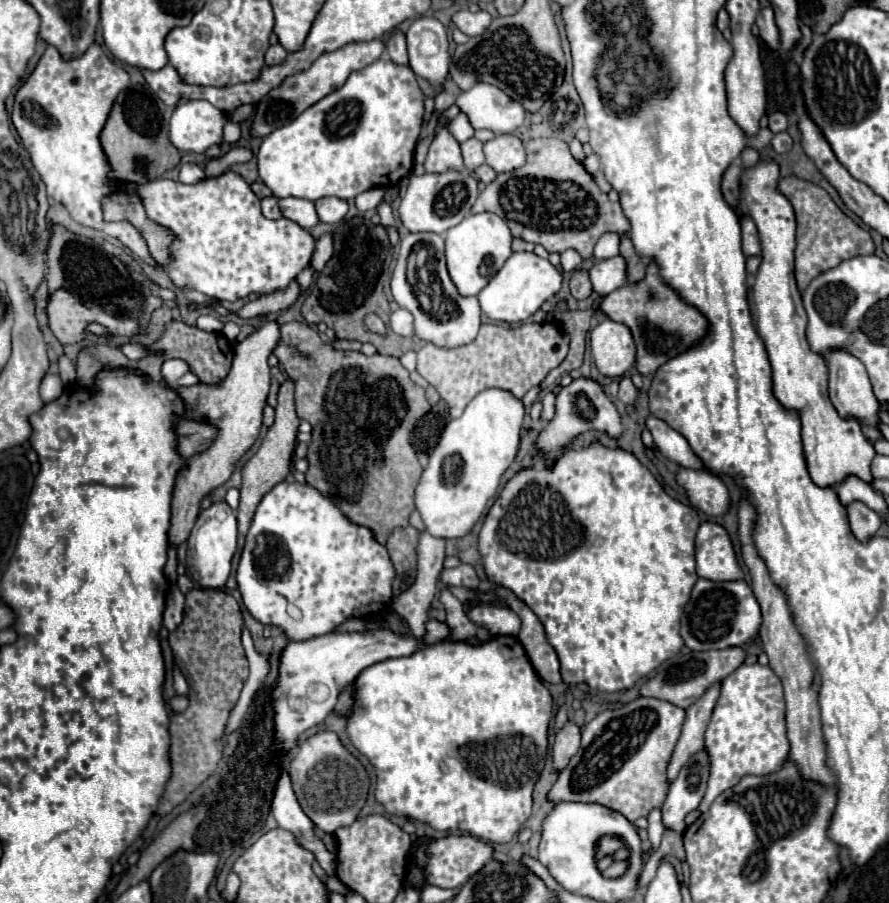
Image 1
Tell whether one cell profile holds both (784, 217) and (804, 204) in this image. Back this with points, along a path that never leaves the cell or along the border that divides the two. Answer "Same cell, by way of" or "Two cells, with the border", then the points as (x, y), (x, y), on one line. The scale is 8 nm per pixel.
Two cells, with the border (780, 179), (778, 189), (785, 196), (788, 196), (796, 214), (794, 273), (797, 286), (802, 291)

